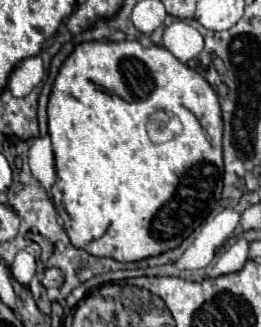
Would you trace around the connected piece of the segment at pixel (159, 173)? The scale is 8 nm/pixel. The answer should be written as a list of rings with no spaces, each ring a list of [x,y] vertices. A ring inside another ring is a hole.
[[[101,40],[83,42],[75,47],[74,52],[75,58],[67,58],[61,66],[47,106],[49,136],[53,140],[57,172],[57,180],[51,192],[55,208],[63,218],[67,236],[71,238],[73,246],[83,248],[89,242],[85,246],[87,252],[119,262],[135,262],[179,246],[221,200],[223,120],[215,90],[197,70],[191,70],[187,64],[179,62],[167,48],[157,44],[147,48],[139,40]],[[154,107],[173,110],[183,118],[183,122],[189,122],[185,131],[175,134],[166,143],[153,144],[145,130],[147,118],[144,112],[150,112]]]

